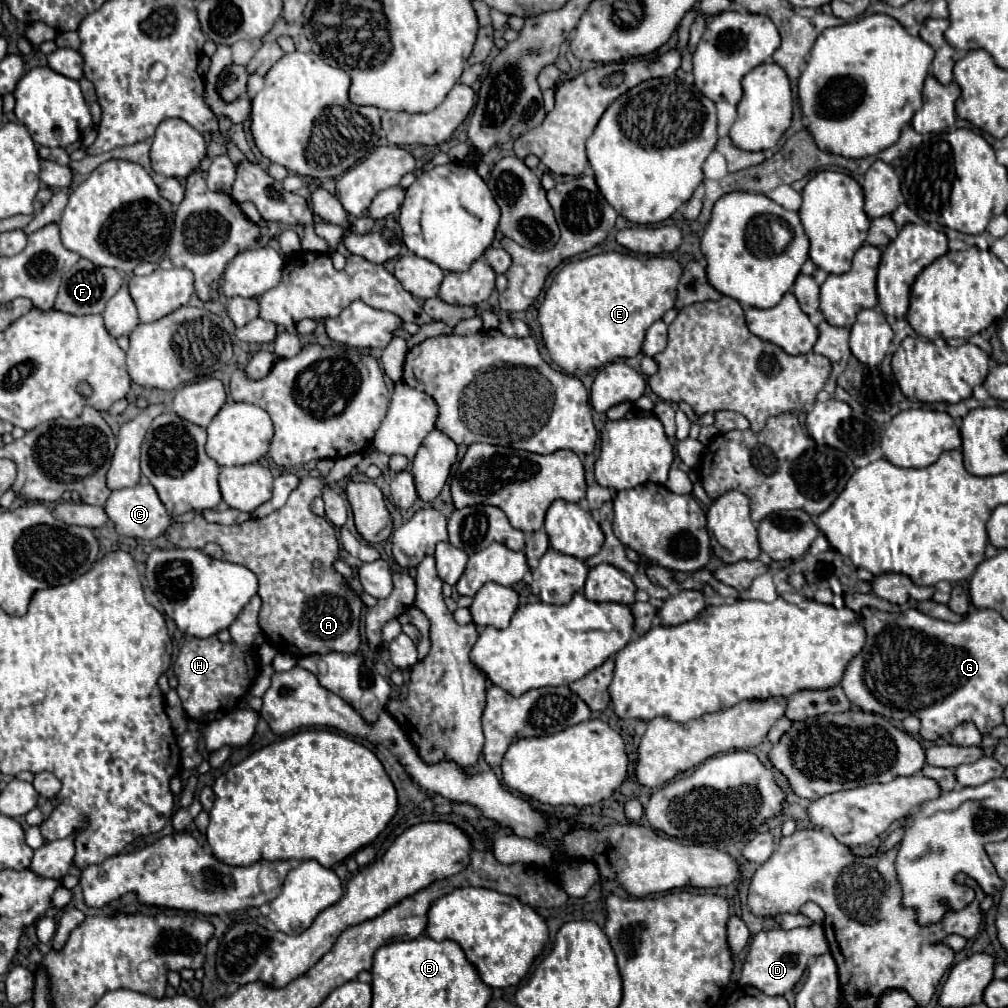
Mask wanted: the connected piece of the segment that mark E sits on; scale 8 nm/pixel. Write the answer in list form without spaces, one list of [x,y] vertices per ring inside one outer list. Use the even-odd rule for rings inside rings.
[[[616,251],[569,262],[555,275],[539,307],[539,323],[551,359],[567,373],[591,373],[617,357],[635,357],[641,351],[645,331],[675,305],[681,265],[667,256],[633,255]]]

